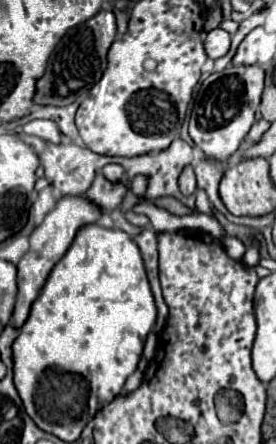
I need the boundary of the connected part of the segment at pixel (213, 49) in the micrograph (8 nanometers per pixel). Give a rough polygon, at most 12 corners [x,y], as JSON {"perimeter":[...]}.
{"perimeter":[[214,28],[204,36],[204,50],[212,60],[230,48],[230,34]]}

